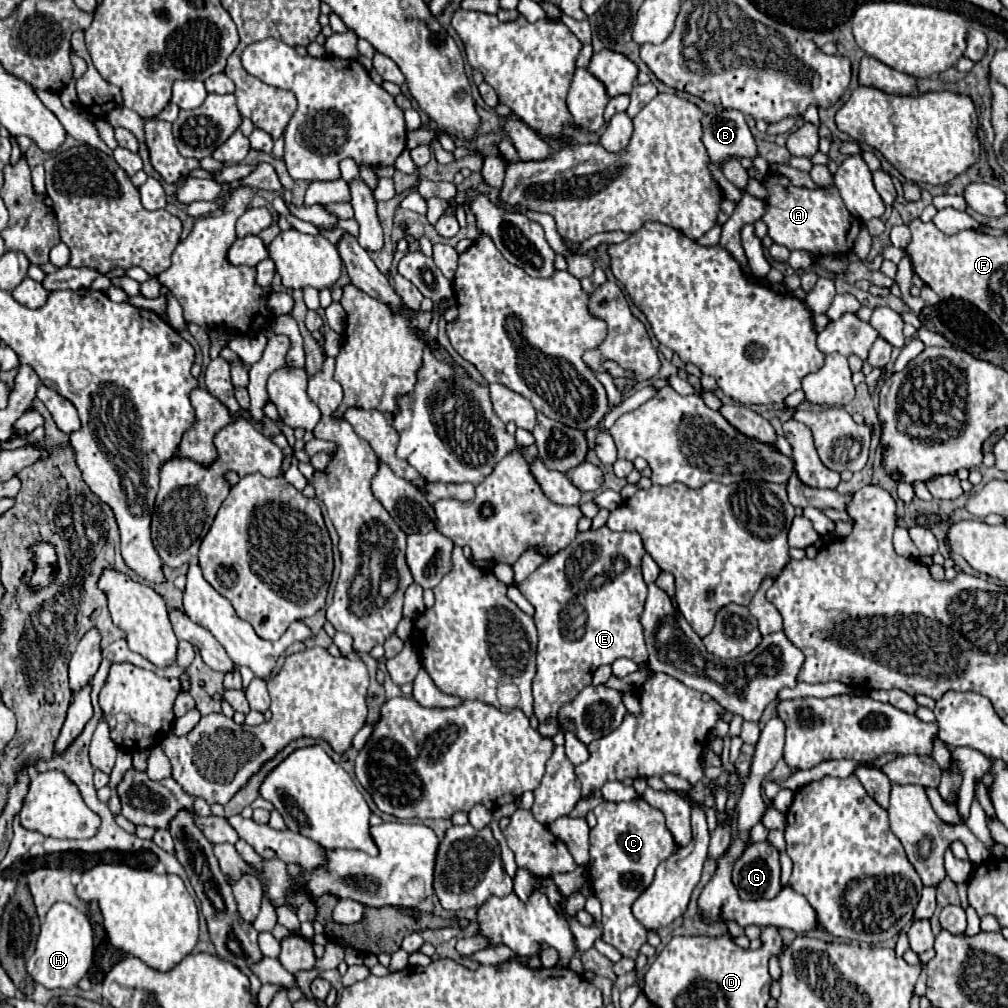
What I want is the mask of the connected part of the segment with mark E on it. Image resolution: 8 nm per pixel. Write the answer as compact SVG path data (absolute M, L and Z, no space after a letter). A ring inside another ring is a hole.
M606 526L588 530L518 586L536 608L534 624L540 642L532 694L534 714L540 722L558 718L558 710L592 684L592 674L600 664L612 664L622 656L636 664L648 660L638 622L646 600L646 582L640 572L644 554L644 544L636 532L612 532Z

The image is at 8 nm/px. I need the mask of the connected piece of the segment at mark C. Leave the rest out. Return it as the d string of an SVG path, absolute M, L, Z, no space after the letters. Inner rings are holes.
M636 798L630 802L608 802L602 800L596 808L596 826L590 830L590 864L588 864L588 878L590 886L594 890L594 896L602 904L602 940L610 946L614 946L622 956L636 958L640 954L640 948L647 942L647 929L632 916L632 904L634 900L652 884L656 866L666 860L670 854L676 852L676 842L670 834L670 830L664 824L664 814L658 808L652 808L646 800Z

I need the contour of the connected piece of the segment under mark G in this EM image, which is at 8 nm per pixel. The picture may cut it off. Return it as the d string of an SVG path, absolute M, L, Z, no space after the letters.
M770 842L752 844L734 864L732 882L742 900L774 898L782 890L778 850Z

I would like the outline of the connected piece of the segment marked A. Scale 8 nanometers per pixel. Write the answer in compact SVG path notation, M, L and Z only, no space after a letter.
M768 174L762 180L762 186L768 192L768 198L764 200L766 212L762 216L762 222L768 226L768 236L776 244L786 246L790 252L806 250L814 256L852 252L862 222L860 220L856 222L856 218L848 212L836 186L816 188L816 190L798 188L782 174Z

